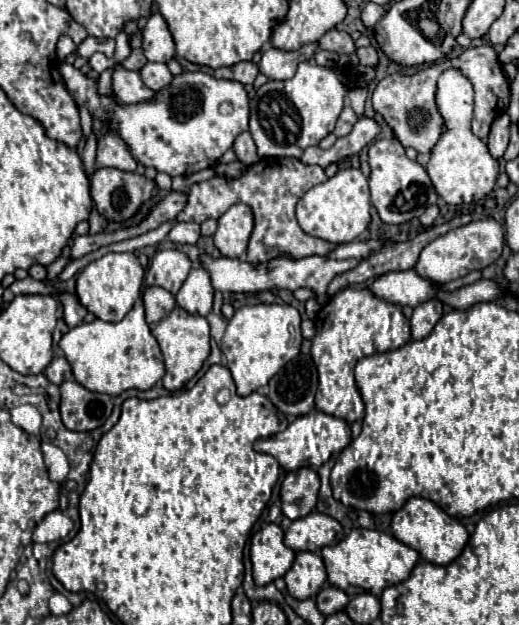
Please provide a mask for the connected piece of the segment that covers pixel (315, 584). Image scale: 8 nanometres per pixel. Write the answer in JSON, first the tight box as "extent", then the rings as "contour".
{"extent":[283,551,327,599],"contour":[[[299,551],[283,579],[287,583],[287,591],[291,597],[295,599],[315,597],[317,591],[327,581],[323,559],[311,551]]]}

